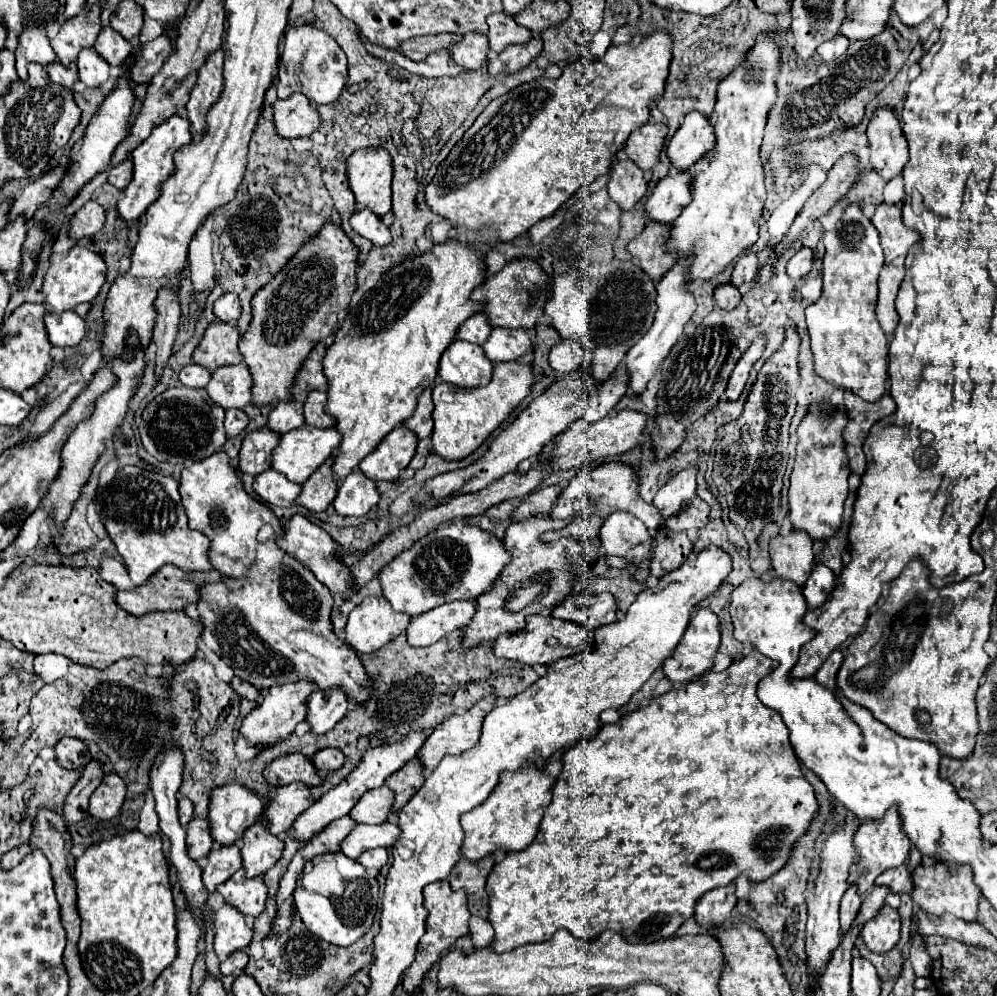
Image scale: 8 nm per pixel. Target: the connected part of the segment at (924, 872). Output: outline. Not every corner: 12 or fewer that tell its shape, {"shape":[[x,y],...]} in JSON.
{"shape":[[917,866],[911,900],[935,916],[975,920],[969,866]]}

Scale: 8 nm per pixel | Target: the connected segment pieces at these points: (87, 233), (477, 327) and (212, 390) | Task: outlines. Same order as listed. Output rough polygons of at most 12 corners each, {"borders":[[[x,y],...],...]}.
{"borders":[[[89,200],[73,214],[69,238],[93,238],[103,228],[105,210]],[[481,314],[457,328],[455,338],[481,346],[491,326]],[[247,364],[221,366],[205,386],[223,408],[251,402]]]}

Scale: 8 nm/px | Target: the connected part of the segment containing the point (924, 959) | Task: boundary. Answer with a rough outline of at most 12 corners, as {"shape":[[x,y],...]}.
{"shape":[[915,936],[909,962],[915,976],[929,978],[929,956],[921,948],[923,938]]}

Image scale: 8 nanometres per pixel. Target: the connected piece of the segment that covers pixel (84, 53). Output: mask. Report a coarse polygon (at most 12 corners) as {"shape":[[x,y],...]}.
{"shape":[[93,50],[77,56],[79,78],[99,88],[109,78],[109,64]]}

